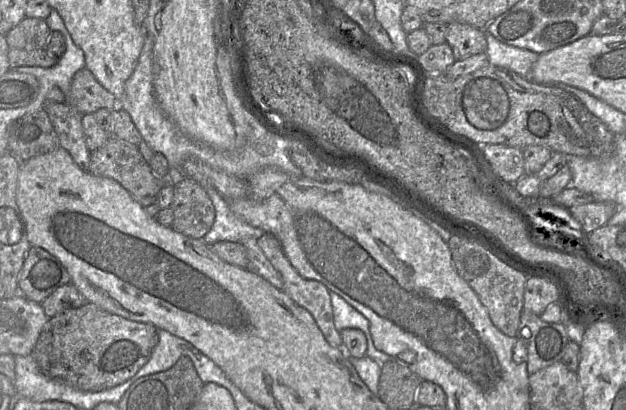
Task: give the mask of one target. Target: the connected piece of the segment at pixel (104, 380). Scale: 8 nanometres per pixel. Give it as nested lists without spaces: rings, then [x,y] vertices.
[[[86,302],[79,308],[66,309],[49,318],[32,352],[39,369],[48,377],[61,380],[85,392],[101,392],[116,387],[133,376],[146,364],[158,342],[154,325],[126,319]]]

